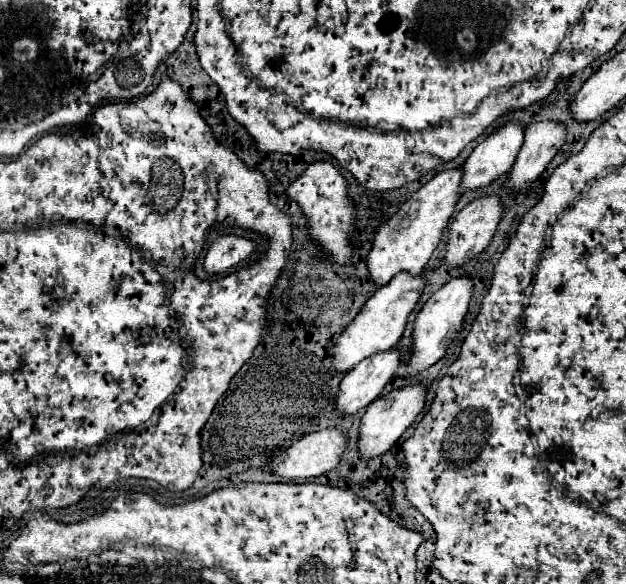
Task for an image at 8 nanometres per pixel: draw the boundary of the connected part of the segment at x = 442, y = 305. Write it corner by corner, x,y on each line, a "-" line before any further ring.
468,274
454,276
440,290
436,290
430,296
430,300
422,306
422,310
418,312
416,322
414,322
414,344
412,344
414,354
412,354
410,366
406,370
408,374
420,372
420,370
436,364
444,356
444,352
446,352
448,344
452,342
452,338
456,336
456,332
462,330
472,292
474,292
474,278
470,278

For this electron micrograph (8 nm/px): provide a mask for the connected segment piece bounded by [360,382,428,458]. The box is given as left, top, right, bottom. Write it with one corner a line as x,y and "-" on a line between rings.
416,382
416,384
408,384
404,388
392,390
386,396
376,398
366,408
366,414
362,418
362,426
360,426
360,452
364,456
368,456
368,458
384,454
404,434
404,430
414,424
416,416
424,410
426,394
428,394
426,386
420,384
420,382

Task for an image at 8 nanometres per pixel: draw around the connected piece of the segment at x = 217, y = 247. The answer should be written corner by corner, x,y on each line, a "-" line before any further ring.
218,236
206,252
204,270
208,274
224,274
226,270
250,260
256,248
258,244
244,236

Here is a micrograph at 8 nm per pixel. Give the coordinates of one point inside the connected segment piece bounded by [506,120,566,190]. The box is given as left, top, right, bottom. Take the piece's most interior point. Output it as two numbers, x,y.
543,140

